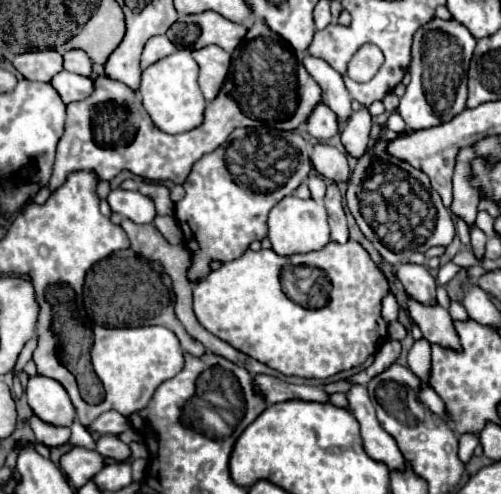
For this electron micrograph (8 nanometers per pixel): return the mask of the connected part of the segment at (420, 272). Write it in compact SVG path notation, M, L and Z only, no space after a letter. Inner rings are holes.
M402 262L396 266L396 270L398 270L398 278L400 278L406 294L412 300L416 300L424 306L436 304L436 280L432 278L432 274L426 266Z

